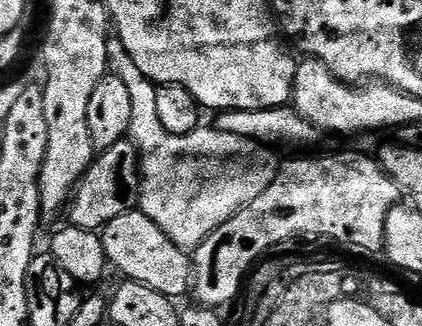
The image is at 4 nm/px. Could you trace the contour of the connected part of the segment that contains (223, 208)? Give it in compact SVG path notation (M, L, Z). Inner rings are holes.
M107 35L106 50L109 71L120 78L120 82L124 82L128 95L132 98L128 136L138 149L140 161L140 211L152 218L152 222L156 222L156 226L160 226L160 230L164 230L164 234L168 234L168 238L176 242L176 246L187 250L199 248L208 234L215 232L221 224L228 222L228 218L260 198L260 194L264 194L264 190L272 186L280 167L279 161L274 161L275 153L267 145L260 144L257 140L240 138L236 134L224 134L213 126L199 126L188 134L168 134L168 130L160 126L160 118L156 118L156 87L138 69L136 62L132 62L128 50L124 50L124 42L120 42L117 35Z

